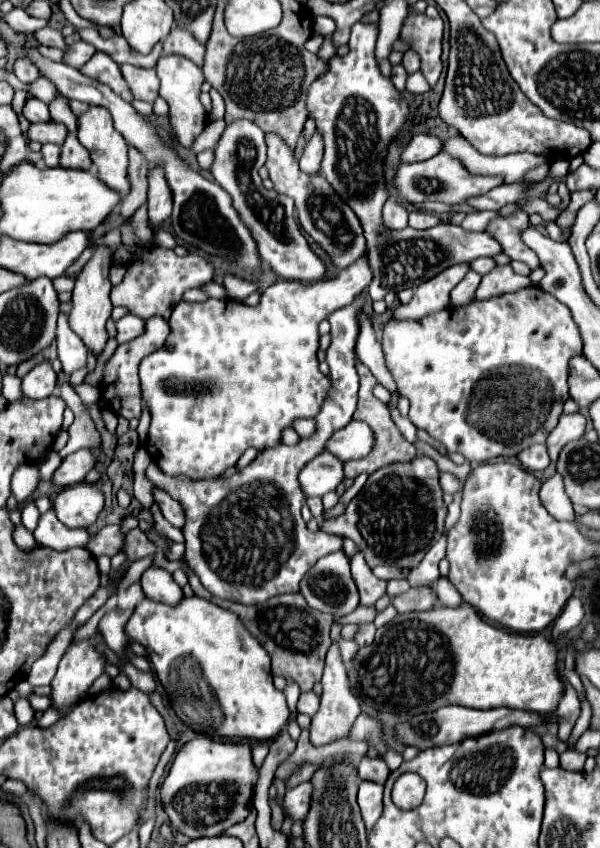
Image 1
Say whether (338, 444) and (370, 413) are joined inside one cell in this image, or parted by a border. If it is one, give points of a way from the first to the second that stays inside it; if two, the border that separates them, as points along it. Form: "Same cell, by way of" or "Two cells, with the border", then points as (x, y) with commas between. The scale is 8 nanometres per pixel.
Two cells, with the border (343, 463), (345, 461), (365, 458), (372, 451), (374, 445), (374, 435), (372, 429), (369, 429), (368, 424), (364, 421), (353, 419)

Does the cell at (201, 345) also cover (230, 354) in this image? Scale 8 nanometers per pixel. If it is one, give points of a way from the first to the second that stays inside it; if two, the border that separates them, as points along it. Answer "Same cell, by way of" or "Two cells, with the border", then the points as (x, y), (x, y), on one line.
Same cell, by way of (215, 343)

